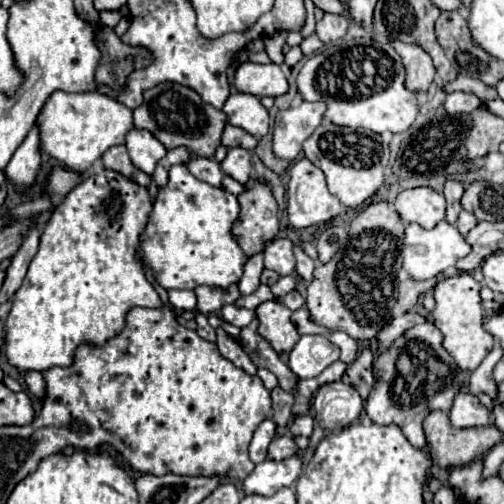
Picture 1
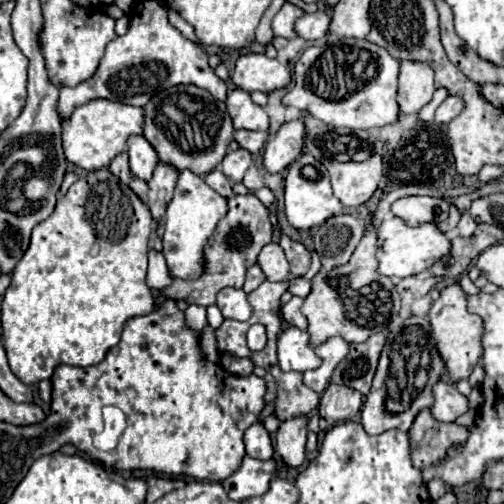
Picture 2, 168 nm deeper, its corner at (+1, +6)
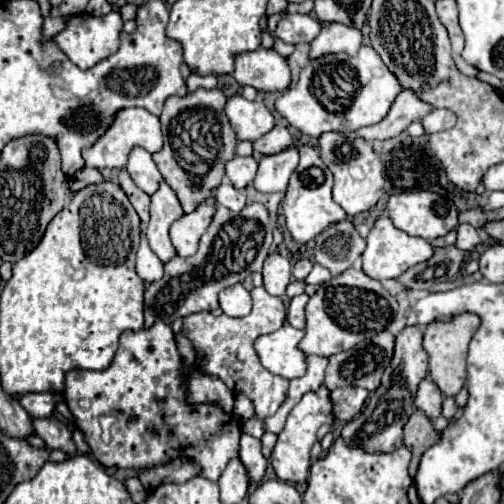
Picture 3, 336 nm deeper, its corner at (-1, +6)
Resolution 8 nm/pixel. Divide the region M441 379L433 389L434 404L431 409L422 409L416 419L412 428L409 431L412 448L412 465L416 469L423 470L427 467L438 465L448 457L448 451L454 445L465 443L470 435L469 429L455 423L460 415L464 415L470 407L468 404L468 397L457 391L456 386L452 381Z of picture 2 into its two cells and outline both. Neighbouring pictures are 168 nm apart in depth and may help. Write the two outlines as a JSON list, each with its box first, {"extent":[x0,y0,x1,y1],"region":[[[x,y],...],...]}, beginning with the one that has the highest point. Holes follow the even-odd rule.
[{"extent":[429,379,470,422],"region":[[[441,379],[433,389],[434,404],[429,411],[440,422],[455,422],[464,415],[470,407],[468,397],[457,391],[452,381]]]},{"extent":[409,409,469,470],"region":[[[422,409],[409,431],[412,448],[412,465],[423,470],[438,465],[448,457],[454,445],[465,443],[469,429],[455,422],[440,422],[429,409]]]}]

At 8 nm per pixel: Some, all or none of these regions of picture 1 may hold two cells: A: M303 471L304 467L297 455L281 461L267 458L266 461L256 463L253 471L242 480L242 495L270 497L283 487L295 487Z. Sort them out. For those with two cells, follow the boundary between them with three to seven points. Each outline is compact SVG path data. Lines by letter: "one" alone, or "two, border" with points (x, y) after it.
A: one

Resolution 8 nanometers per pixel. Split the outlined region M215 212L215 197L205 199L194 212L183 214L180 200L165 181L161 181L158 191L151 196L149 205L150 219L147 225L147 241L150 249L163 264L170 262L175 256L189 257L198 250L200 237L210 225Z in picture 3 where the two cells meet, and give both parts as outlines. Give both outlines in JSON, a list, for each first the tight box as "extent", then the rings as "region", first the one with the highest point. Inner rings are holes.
[{"extent":[147,181,183,264],"region":[[[161,181],[158,191],[151,196],[150,219],[147,225],[147,241],[150,249],[163,264],[177,256],[171,241],[170,229],[181,219],[183,210],[176,193],[165,181]]]},{"extent":[170,197,215,257],"region":[[[215,197],[205,199],[194,212],[182,214],[170,229],[171,241],[176,248],[177,256],[189,257],[198,250],[200,237],[210,225],[215,212]]]}]

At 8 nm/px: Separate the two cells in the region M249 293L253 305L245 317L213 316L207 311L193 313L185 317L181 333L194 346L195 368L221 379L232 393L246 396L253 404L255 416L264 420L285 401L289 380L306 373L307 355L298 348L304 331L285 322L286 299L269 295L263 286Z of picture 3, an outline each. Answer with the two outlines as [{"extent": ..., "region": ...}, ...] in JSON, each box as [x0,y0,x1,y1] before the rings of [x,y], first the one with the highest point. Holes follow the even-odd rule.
[{"extent":[181,286,289,420],"region":[[[263,286],[255,287],[249,291],[252,298],[252,310],[247,313],[245,317],[235,318],[229,315],[221,314],[220,316],[213,316],[210,312],[203,311],[201,313],[193,313],[189,317],[185,317],[182,323],[181,333],[192,343],[195,351],[195,368],[201,373],[211,377],[218,377],[234,394],[246,396],[247,400],[253,404],[255,416],[261,417],[264,420],[266,417],[271,417],[280,408],[283,401],[285,401],[287,394],[287,386],[289,380],[282,377],[275,376],[273,373],[267,372],[263,368],[259,357],[256,354],[253,341],[259,335],[272,333],[284,325],[286,320],[286,299],[280,297],[273,297],[266,292]]]},{"extent":[253,322,307,380],"region":[[[285,322],[278,330],[255,338],[253,347],[267,372],[283,379],[294,380],[303,377],[307,369],[307,355],[298,348],[302,337],[303,330]]]}]

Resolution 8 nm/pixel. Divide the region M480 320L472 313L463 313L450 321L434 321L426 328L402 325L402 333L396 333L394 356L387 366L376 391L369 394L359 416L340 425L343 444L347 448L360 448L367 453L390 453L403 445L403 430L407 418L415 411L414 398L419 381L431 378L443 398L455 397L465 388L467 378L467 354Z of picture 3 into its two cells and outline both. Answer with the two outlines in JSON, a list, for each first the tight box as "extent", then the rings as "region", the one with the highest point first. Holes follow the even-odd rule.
[{"extent":[423,313,480,398],"region":[[[463,313],[453,317],[450,321],[434,321],[434,324],[423,328],[423,348],[429,358],[429,374],[431,381],[438,386],[443,398],[455,397],[465,388],[467,378],[467,354],[469,343],[473,340],[480,320],[472,313]]]},{"extent":[340,327,429,453],"region":[[[401,327],[404,331],[396,333],[394,356],[387,366],[376,391],[369,394],[367,403],[359,416],[340,425],[343,444],[347,448],[360,448],[367,453],[390,453],[403,445],[403,430],[407,418],[415,411],[414,398],[418,392],[419,381],[429,374],[429,358],[423,348],[423,328]]]}]

